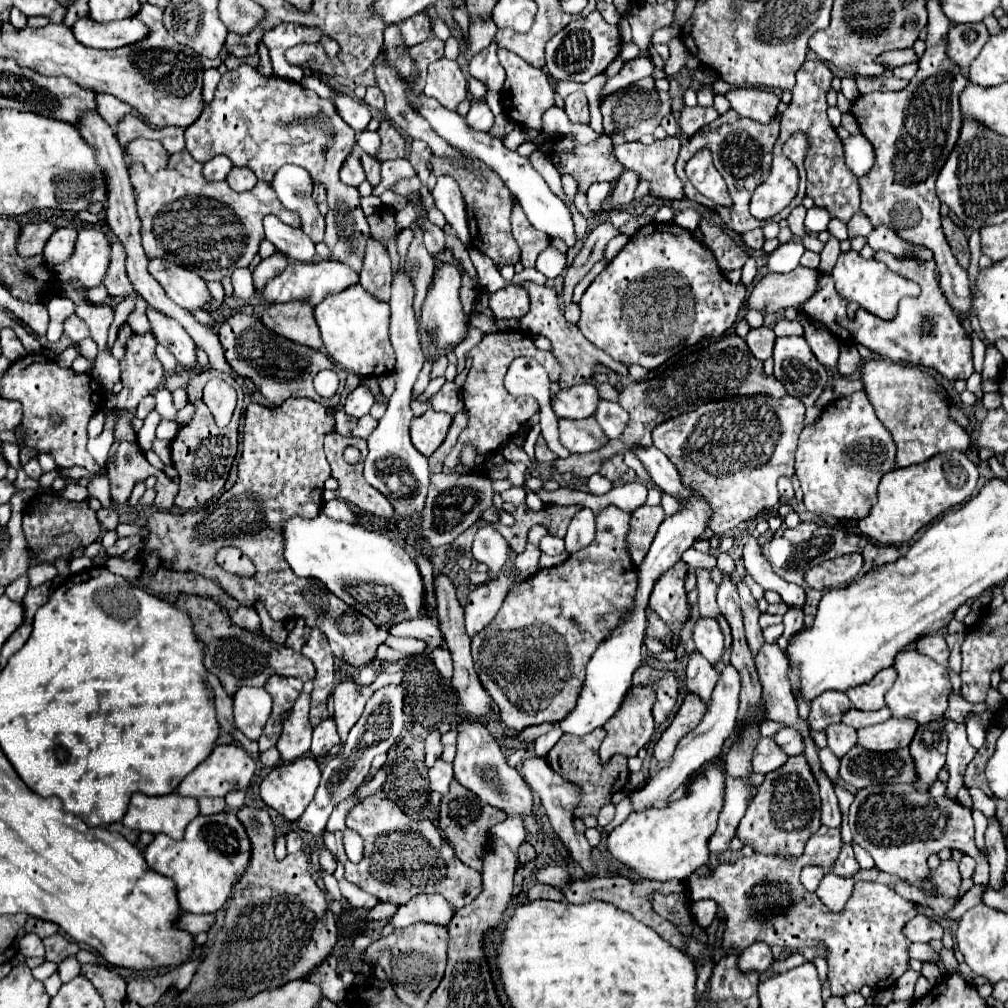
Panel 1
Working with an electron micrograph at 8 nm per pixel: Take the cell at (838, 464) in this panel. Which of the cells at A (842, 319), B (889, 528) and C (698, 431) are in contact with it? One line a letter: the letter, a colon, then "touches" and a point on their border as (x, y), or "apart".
A: apart
B: touches (876, 494)
C: touches (796, 450)

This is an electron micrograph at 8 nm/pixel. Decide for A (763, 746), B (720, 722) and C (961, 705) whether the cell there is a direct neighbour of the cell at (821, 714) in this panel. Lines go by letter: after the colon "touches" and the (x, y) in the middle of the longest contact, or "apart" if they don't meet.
A: apart
B: apart
C: apart

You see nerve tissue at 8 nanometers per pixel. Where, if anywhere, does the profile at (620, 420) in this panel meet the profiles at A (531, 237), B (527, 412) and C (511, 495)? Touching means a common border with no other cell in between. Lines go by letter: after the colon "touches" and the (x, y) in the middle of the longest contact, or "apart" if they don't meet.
A: apart
B: apart
C: apart

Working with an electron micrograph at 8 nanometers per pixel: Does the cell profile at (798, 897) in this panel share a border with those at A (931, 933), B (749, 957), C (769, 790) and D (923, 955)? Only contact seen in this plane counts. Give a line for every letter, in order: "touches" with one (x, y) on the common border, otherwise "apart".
A: touches (903, 927)
B: touches (753, 943)
C: touches (782, 854)
D: touches (908, 951)

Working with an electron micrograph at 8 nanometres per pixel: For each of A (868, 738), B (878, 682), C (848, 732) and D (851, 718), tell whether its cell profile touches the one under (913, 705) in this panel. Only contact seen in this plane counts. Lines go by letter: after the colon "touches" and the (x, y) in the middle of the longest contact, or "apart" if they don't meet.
A: touches (907, 717)
B: touches (891, 686)
C: apart
D: touches (890, 710)

